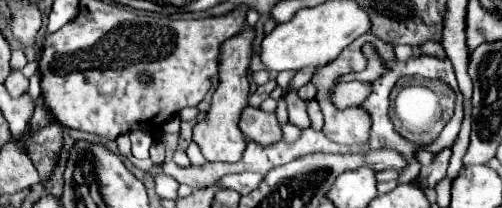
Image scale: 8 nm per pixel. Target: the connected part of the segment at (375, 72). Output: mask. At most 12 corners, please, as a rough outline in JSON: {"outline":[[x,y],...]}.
{"outline":[[372,43],[364,45],[368,67],[362,73],[344,75],[340,81],[376,81],[386,71],[386,63]]}

